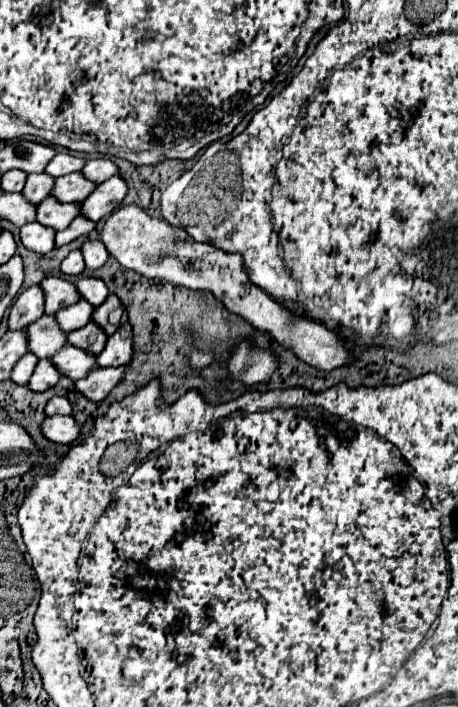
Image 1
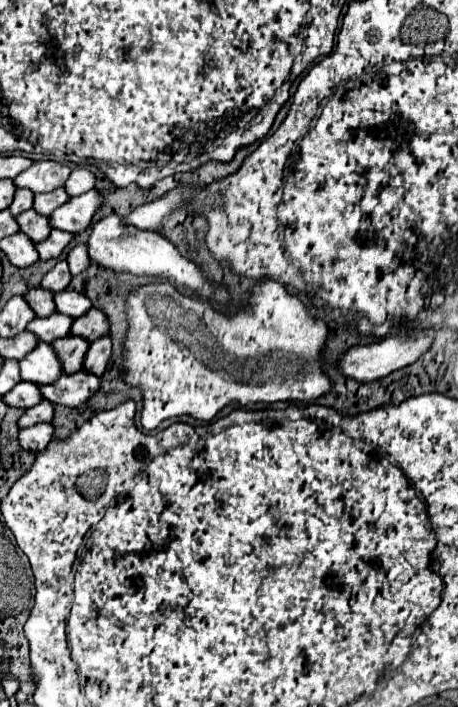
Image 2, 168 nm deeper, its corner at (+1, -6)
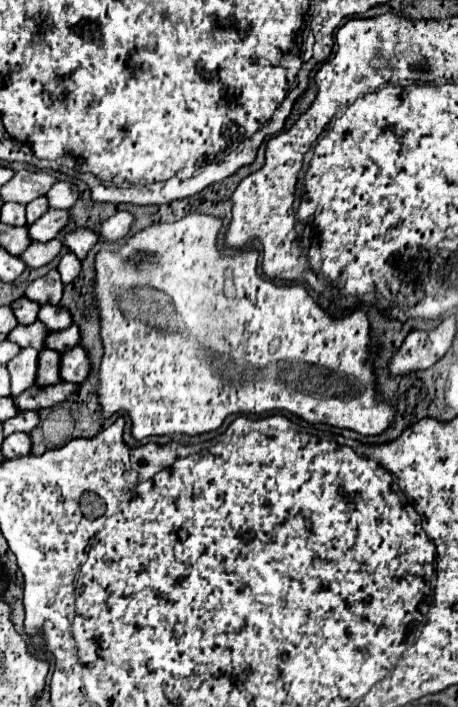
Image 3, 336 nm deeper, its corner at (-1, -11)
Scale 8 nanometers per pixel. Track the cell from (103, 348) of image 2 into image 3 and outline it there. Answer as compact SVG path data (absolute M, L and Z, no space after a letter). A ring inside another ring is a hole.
M76 346L68 352L64 352L62 356L64 356L64 360L60 364L60 376L64 376L64 382L82 384L90 376L90 370L92 370L88 350L82 346Z

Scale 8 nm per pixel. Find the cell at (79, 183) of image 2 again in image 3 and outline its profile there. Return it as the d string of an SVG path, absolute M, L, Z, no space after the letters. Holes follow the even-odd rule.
M60 180L50 188L46 198L50 208L72 208L72 204L76 204L78 200L78 188L66 180ZM52 204L66 204L66 206L52 206Z

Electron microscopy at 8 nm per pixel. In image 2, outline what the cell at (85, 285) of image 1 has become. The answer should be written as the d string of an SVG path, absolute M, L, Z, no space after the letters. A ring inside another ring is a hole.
M64 289L58 295L54 295L54 305L56 305L56 313L68 315L72 319L82 317L92 307L92 303L82 293L70 289Z

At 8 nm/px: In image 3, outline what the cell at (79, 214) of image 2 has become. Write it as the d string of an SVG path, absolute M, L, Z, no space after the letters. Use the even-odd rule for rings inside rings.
M50 208L40 220L30 224L30 236L36 242L48 242L54 240L70 222L70 210L56 210Z

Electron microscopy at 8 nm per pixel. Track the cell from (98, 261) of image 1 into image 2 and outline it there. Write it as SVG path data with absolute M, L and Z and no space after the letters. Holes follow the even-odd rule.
M80 243L80 245L76 245L76 247L68 253L66 263L68 263L68 267L70 267L70 273L72 273L72 275L82 273L82 271L90 265L90 259L88 259L88 253L86 253L86 247L84 247L82 243Z

